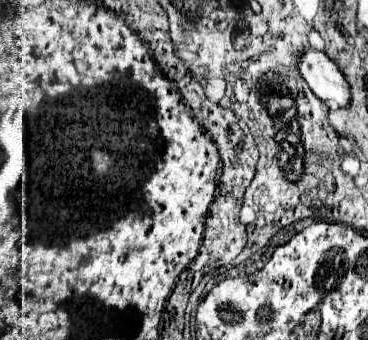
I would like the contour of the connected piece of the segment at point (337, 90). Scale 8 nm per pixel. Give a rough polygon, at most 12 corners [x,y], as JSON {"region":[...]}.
{"region":[[318,49],[296,61],[300,77],[328,107],[346,107],[348,81]]}

